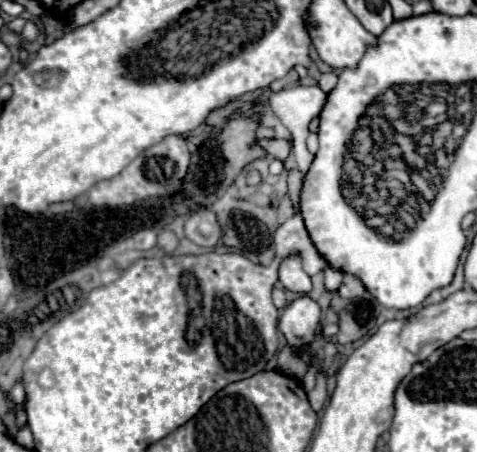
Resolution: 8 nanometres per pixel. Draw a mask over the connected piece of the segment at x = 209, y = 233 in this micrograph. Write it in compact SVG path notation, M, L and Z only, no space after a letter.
M208 209L192 211L186 225L184 225L184 231L192 243L206 247L206 249L214 249L220 235L222 235L222 229L216 221L216 215Z

